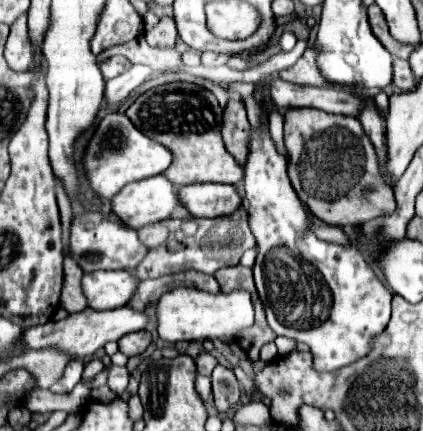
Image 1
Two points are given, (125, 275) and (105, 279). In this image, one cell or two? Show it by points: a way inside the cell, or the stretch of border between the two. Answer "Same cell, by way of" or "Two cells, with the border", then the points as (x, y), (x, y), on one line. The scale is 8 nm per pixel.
Same cell, by way of (115, 279)

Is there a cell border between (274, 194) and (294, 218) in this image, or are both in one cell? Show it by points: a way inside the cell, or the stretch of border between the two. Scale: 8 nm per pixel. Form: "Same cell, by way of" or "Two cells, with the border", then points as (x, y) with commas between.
Same cell, by way of (283, 206)

